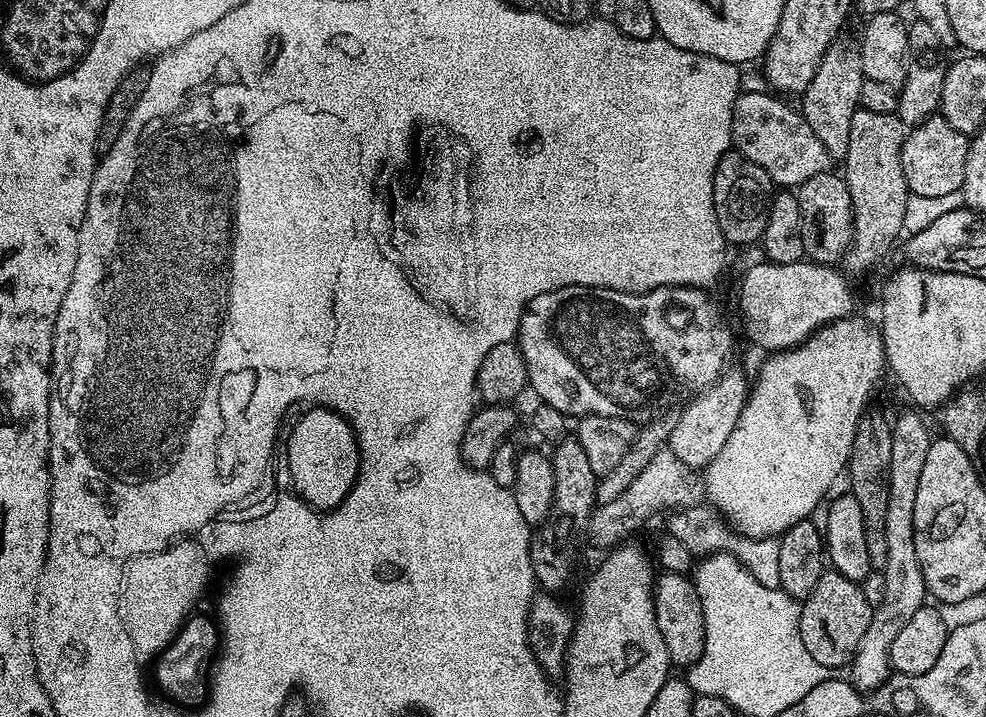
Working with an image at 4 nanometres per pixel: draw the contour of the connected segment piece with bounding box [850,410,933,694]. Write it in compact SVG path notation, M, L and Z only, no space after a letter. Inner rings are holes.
M919 411L904 412L898 418L895 417L892 427L892 440L890 452L890 489L889 505L886 508L886 566L882 570L886 578L885 597L872 613L870 626L866 626L866 634L862 634L862 642L858 644L858 650L854 654L850 665L850 679L852 685L865 694L870 694L878 686L882 686L891 676L890 647L897 638L902 627L910 622L911 617L918 612L928 600L925 579L922 576L922 568L918 563L918 554L915 553L914 543L914 507L918 496L919 479L922 476L923 463L926 462L927 451L933 442Z

